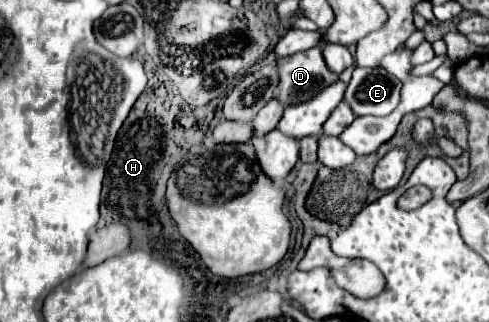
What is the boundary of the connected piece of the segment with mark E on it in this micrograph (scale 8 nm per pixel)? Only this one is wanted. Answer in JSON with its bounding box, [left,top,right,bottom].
[344,67,400,115]

